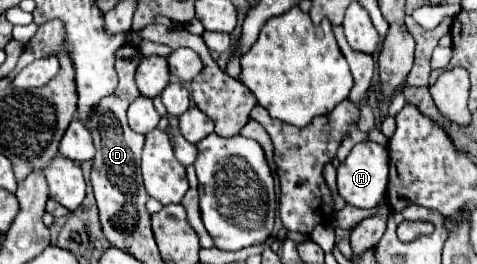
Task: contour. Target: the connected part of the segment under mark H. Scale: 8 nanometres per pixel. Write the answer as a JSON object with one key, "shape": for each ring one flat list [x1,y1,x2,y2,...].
{"shape":[[361,142,356,144,347,160,337,168,337,188,339,196,355,206,355,208,375,208,379,200,385,196,389,178,389,154,385,146,374,142]]}

